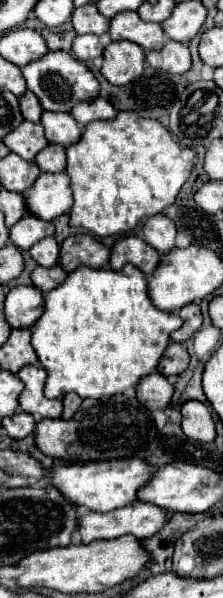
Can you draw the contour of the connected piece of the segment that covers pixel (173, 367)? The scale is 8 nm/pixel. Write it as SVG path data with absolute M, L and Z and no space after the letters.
M170 344L168 350L164 352L164 358L160 360L160 366L158 370L164 374L164 376L180 376L190 364L190 356L188 356L188 350L182 346L182 344Z

